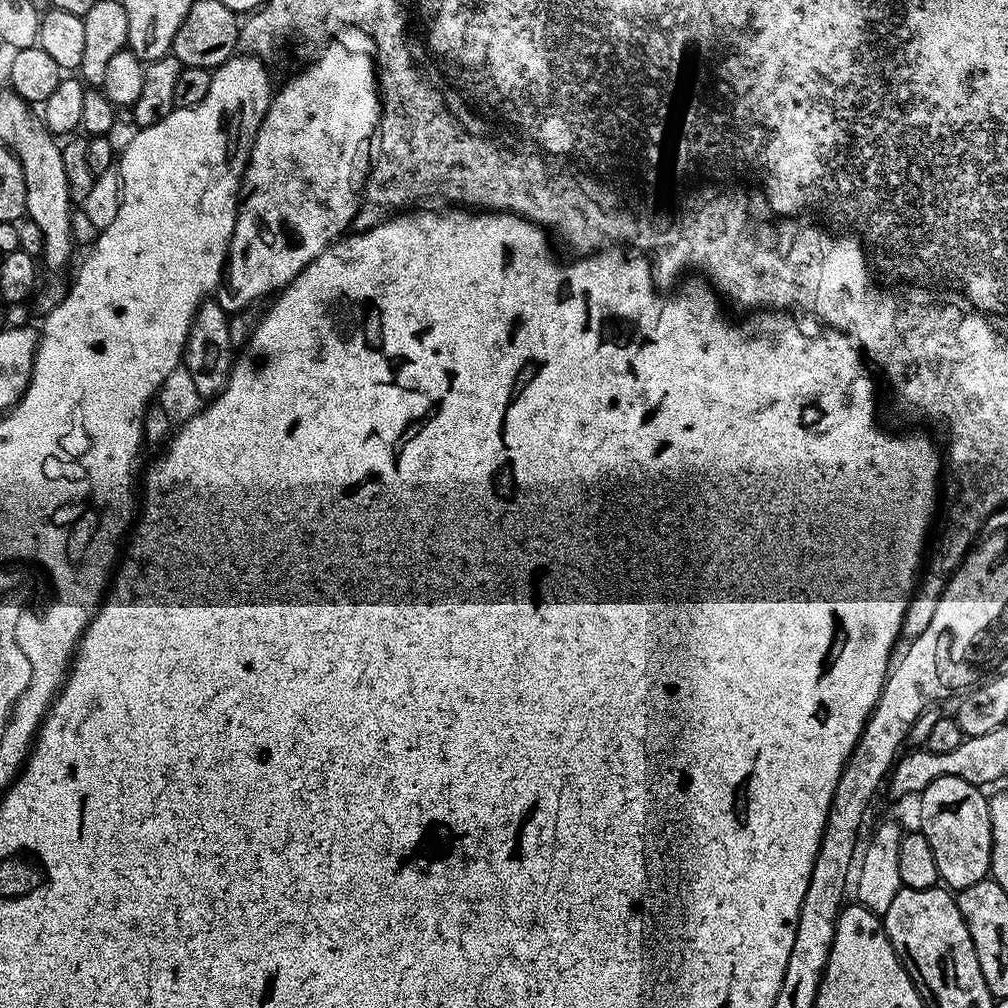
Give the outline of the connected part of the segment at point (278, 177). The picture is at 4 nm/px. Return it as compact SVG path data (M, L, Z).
M340 44L327 48L307 65L309 68L305 72L298 73L281 88L279 85L262 118L262 126L258 126L236 206L234 234L226 261L226 287L218 296L222 310L229 314L251 308L260 302L256 300L271 297L284 289L302 269L314 262L314 258L318 258L318 254L349 231L362 207L366 160L356 155L367 140L369 143L373 139L380 122L378 68L371 55L351 52Z

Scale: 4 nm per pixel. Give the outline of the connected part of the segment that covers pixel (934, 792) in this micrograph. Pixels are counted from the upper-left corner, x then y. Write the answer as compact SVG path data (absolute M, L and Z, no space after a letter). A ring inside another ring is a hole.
M938 778L934 782L930 782L930 786L926 786L921 792L922 800L922 818L919 831L924 833L926 842L930 842L930 850L934 850L934 862L938 862L938 874L940 880L943 881L949 889L959 890L966 886L974 886L974 882L985 879L992 871L992 826L990 824L990 806L988 805L989 797L983 796L981 789L975 784L966 782L962 778Z

